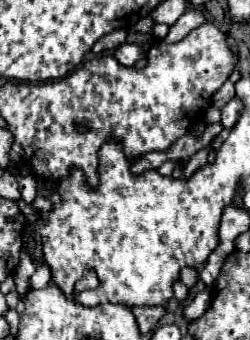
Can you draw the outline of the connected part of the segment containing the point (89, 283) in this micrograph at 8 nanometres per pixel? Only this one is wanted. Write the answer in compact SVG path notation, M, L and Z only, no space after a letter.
M88 268L88 272L76 282L76 292L84 292L84 290L96 290L100 286L100 280L96 276L96 272L92 272L92 268Z

